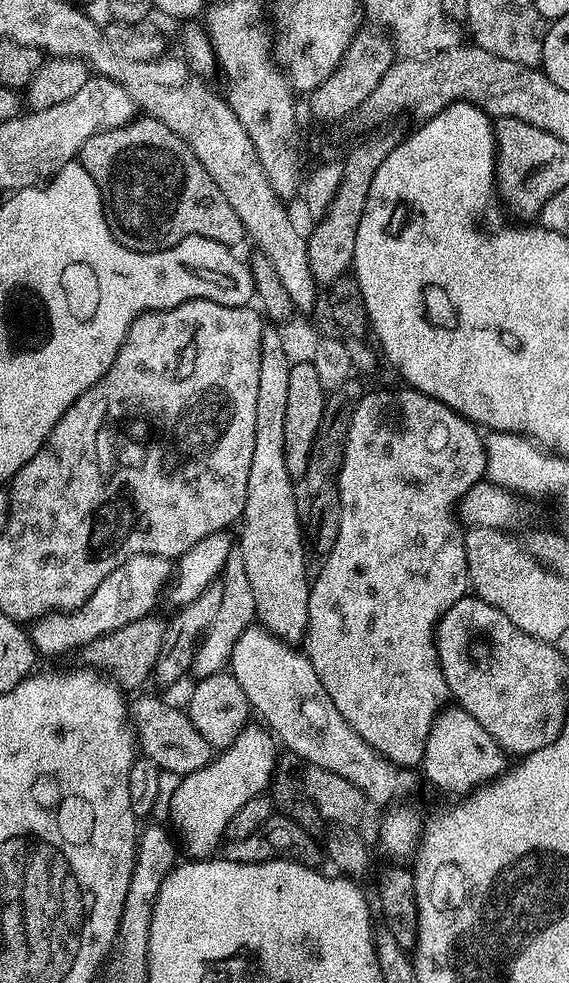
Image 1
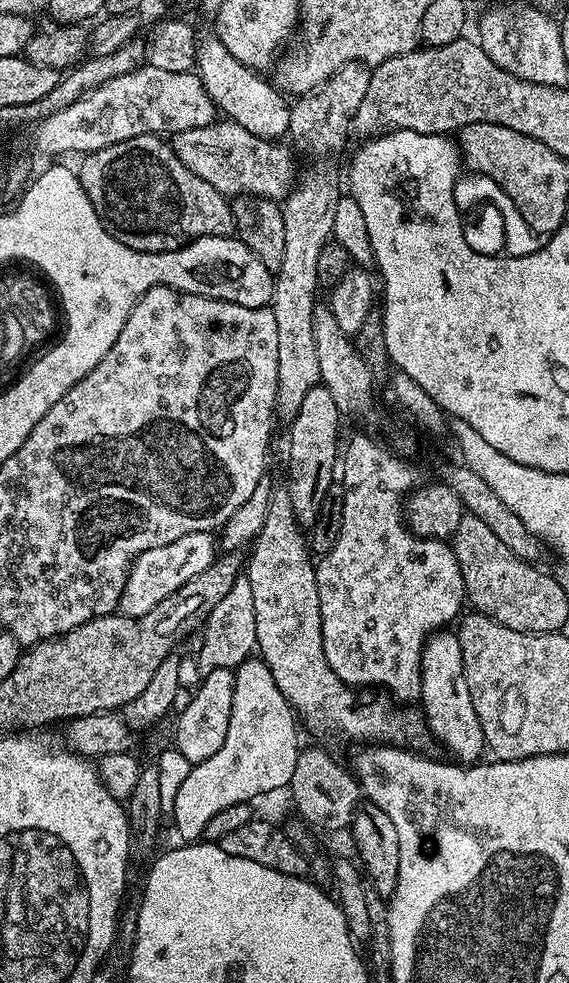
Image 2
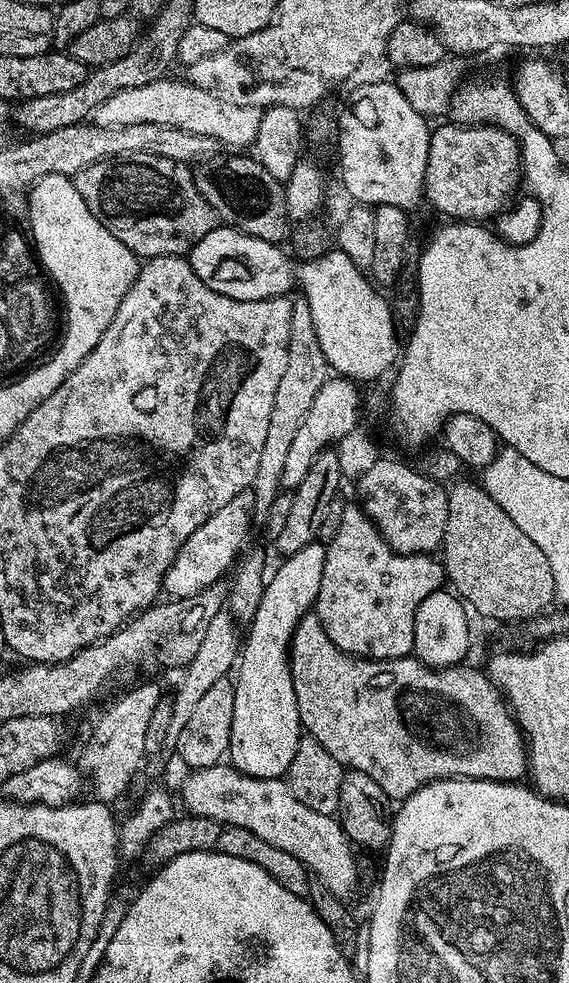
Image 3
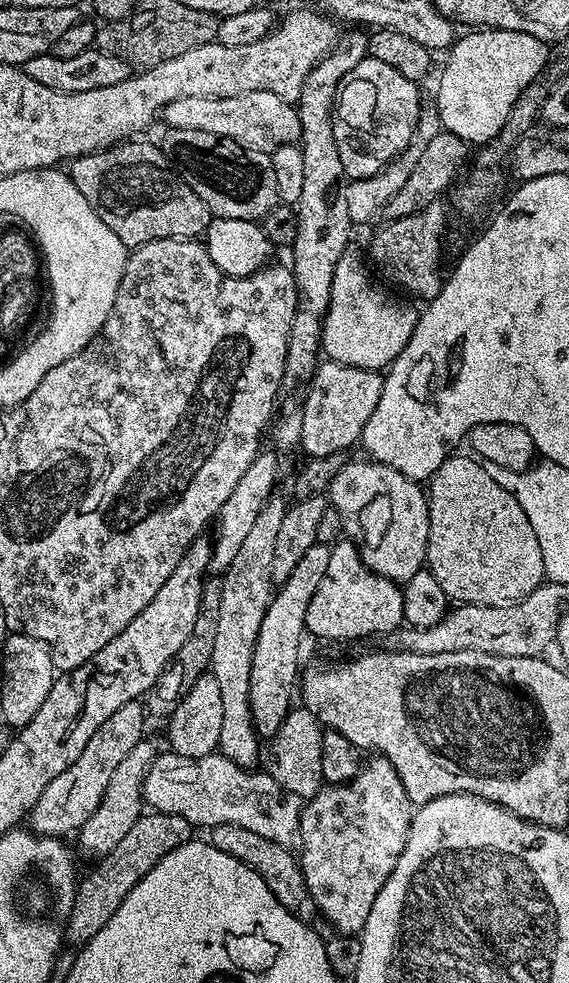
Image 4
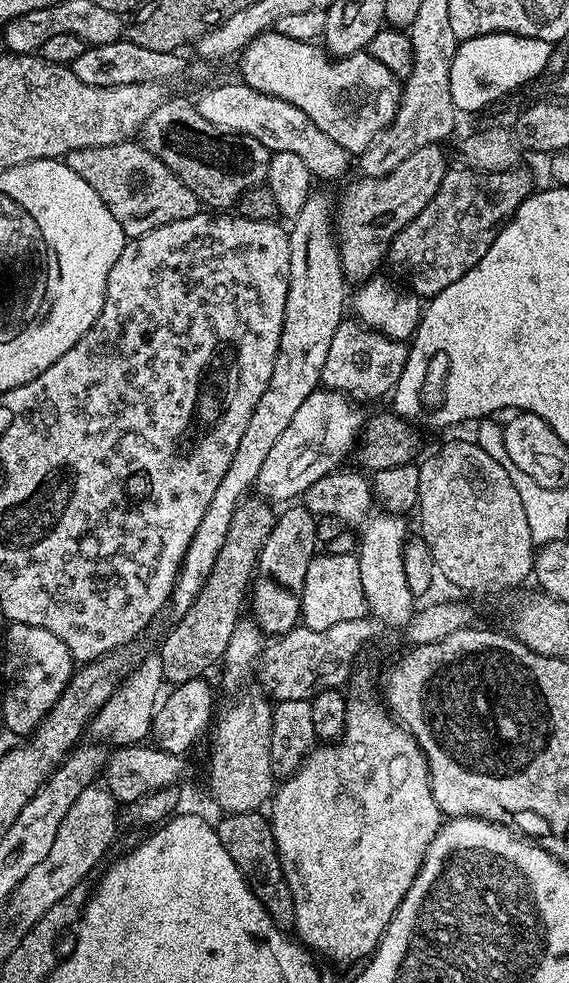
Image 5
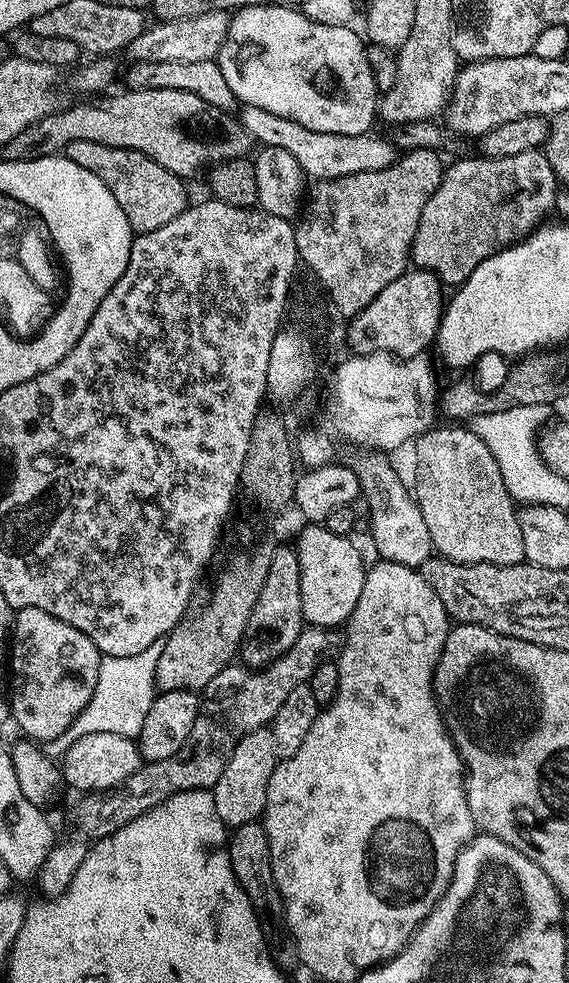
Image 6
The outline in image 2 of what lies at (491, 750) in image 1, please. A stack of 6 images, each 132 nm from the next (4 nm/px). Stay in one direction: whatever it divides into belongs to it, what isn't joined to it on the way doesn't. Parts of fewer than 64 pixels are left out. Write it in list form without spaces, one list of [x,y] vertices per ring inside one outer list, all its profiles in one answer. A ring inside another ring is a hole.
[[[437,630],[428,637],[422,650],[420,667],[420,699],[424,718],[433,741],[436,740],[449,752],[451,759],[461,766],[471,766],[485,755],[486,745],[478,714],[474,714],[474,702],[470,698],[470,686],[466,686],[466,674],[462,666],[460,637],[452,630]]]

